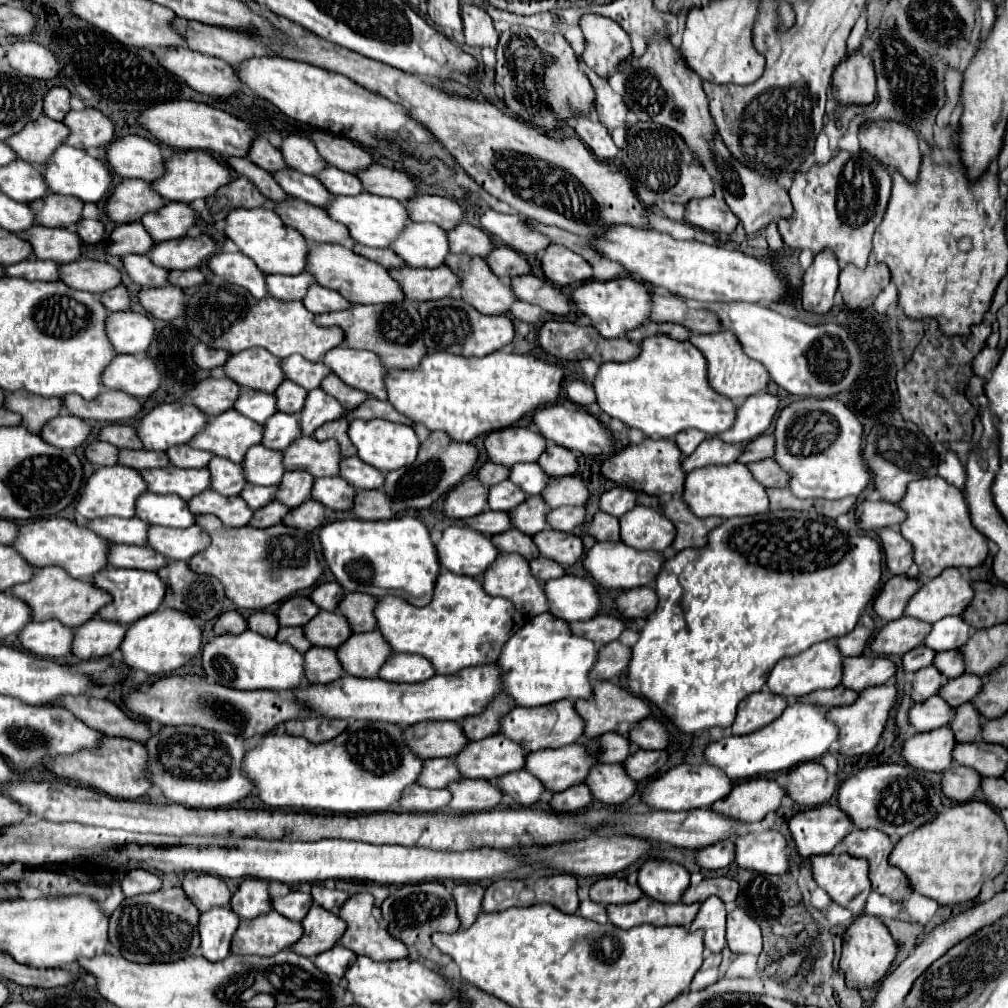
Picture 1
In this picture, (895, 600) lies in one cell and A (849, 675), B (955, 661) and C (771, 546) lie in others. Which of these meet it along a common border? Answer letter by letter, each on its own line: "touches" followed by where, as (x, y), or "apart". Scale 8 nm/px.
A: apart
B: apart
C: touches (875, 595)

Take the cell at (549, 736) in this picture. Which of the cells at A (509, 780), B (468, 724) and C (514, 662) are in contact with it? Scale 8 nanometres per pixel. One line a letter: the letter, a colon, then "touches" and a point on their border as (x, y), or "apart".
A: apart
B: touches (503, 717)
C: touches (544, 704)

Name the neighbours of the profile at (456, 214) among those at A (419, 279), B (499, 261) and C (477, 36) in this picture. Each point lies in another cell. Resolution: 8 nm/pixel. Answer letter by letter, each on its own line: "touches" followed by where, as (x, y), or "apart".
A: apart
B: apart
C: apart

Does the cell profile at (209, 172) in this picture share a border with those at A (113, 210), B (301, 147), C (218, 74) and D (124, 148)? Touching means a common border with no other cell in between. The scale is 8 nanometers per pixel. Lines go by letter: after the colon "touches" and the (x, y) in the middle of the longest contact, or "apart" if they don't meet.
A: touches (156, 192)
B: apart
C: apart
D: touches (161, 173)

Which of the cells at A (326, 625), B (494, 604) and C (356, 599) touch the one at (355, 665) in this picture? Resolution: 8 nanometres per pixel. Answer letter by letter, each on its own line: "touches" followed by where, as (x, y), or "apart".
A: touches (343, 642)
B: touches (385, 639)
C: touches (364, 632)

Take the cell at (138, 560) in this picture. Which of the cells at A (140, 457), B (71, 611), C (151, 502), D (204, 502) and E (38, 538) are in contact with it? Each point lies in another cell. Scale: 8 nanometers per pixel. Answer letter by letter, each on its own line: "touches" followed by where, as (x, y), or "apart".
A: apart
B: apart
C: apart
D: apart
E: touches (107, 554)

